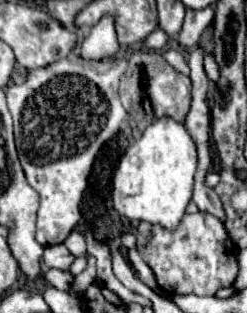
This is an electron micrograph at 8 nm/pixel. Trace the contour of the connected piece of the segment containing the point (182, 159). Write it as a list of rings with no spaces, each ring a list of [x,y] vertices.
[[[168,117],[158,119],[118,163],[112,181],[114,209],[130,221],[146,221],[174,231],[192,199],[196,159],[196,145],[186,127]]]

